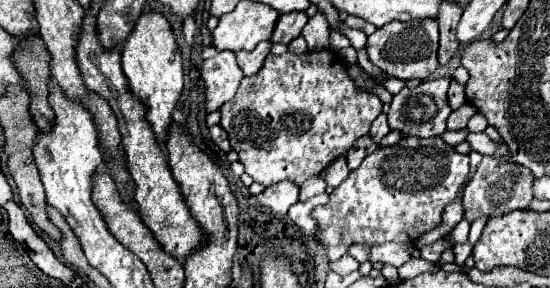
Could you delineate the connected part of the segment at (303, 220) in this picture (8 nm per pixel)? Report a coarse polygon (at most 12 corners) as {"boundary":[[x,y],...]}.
{"boundary":[[327,193],[291,205],[287,215],[303,233],[315,237],[313,209],[325,205]]}

